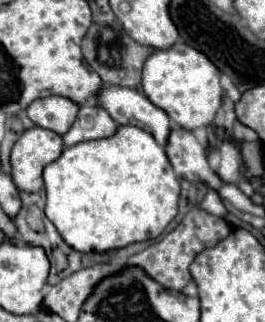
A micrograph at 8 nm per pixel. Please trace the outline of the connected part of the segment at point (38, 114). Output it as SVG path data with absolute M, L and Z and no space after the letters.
M51 95L31 103L27 109L27 115L35 125L63 135L69 131L71 123L75 121L77 111L79 111L79 105L73 103L71 99Z

